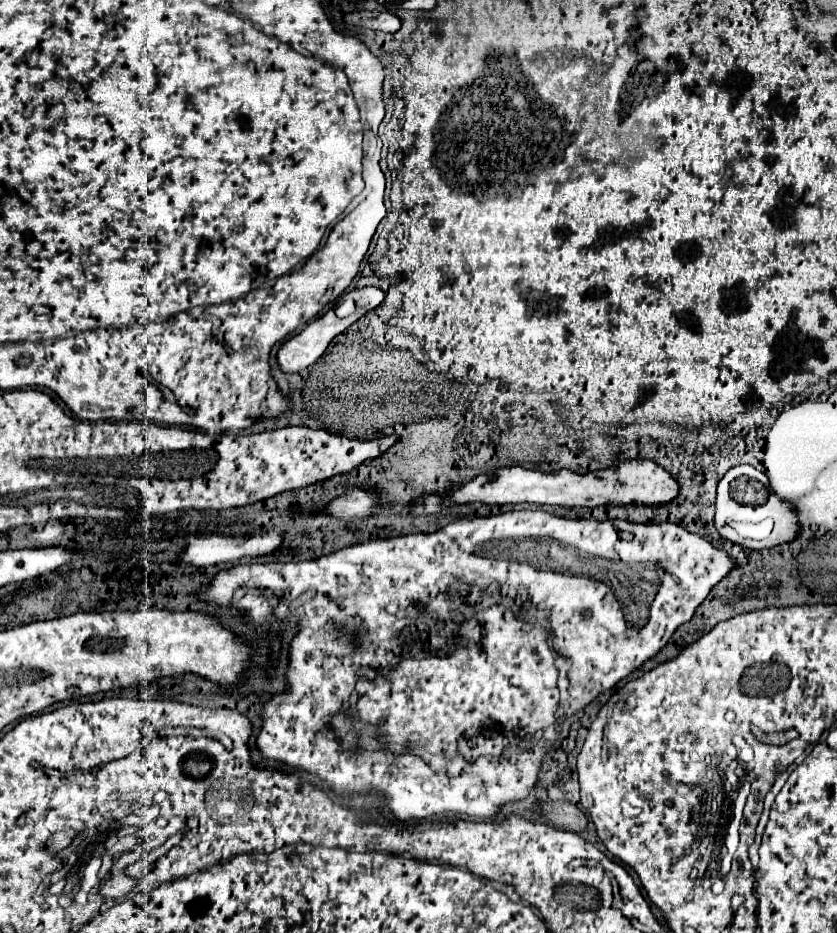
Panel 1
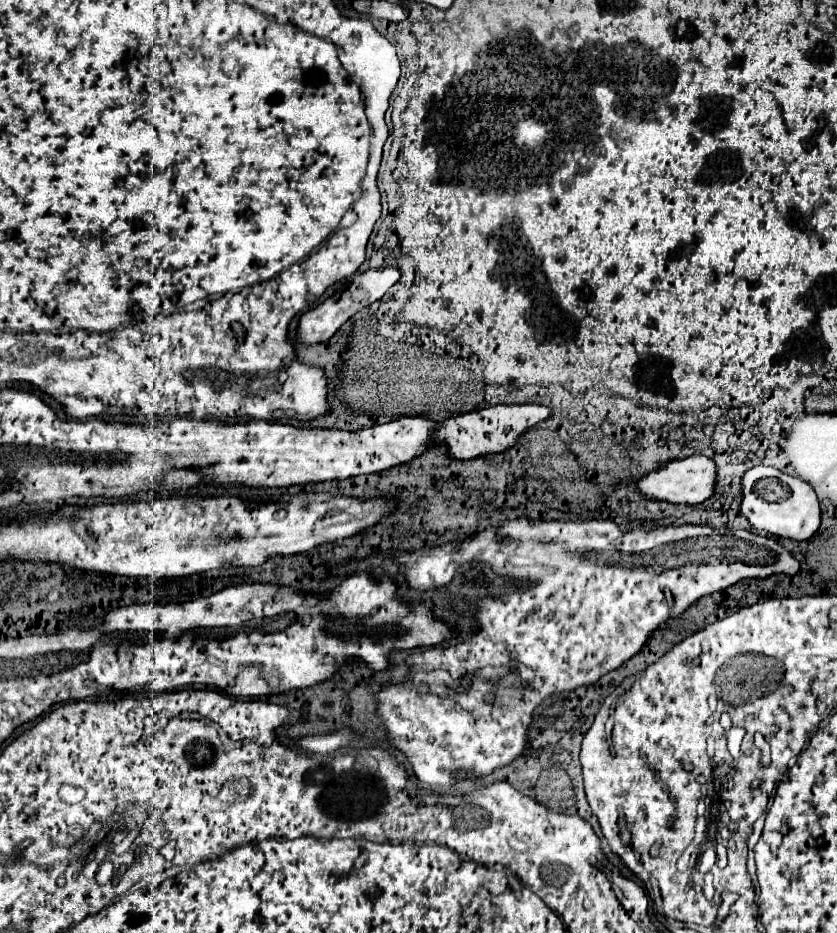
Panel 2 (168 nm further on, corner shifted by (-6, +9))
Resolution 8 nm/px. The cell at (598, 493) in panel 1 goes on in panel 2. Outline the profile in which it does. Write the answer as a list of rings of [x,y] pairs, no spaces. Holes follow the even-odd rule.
[[[697,454],[697,456],[685,458],[685,460],[669,460],[667,464],[659,466],[657,470],[643,474],[641,478],[635,480],[635,490],[641,492],[643,496],[673,502],[673,504],[681,504],[681,502],[683,504],[701,504],[703,500],[707,500],[713,494],[715,478],[717,478],[717,470],[715,470],[713,460]]]

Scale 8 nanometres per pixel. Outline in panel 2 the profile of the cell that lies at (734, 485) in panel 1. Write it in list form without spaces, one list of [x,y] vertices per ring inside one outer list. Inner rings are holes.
[[[753,466],[741,476],[741,514],[755,530],[763,530],[777,538],[809,540],[819,528],[819,502],[815,490],[793,476],[779,472],[773,466]],[[789,492],[789,494],[787,494]]]

